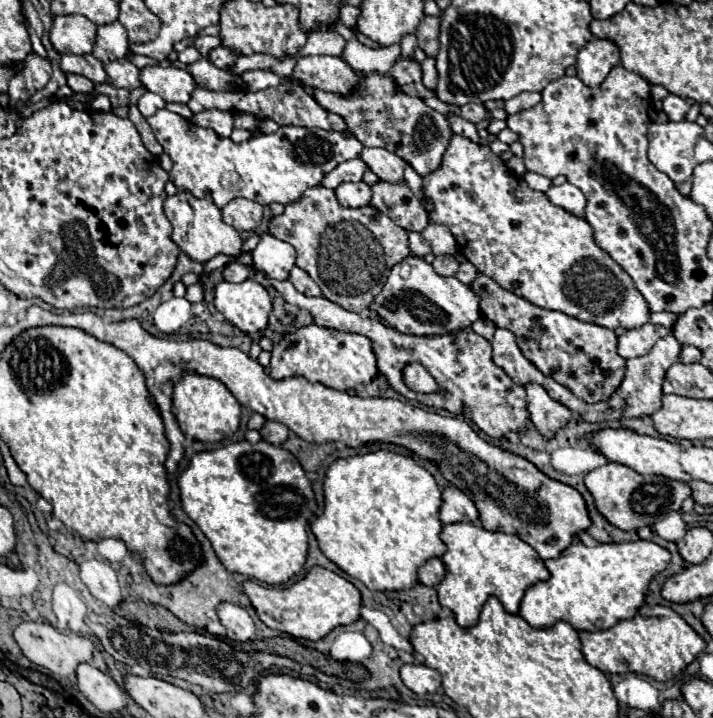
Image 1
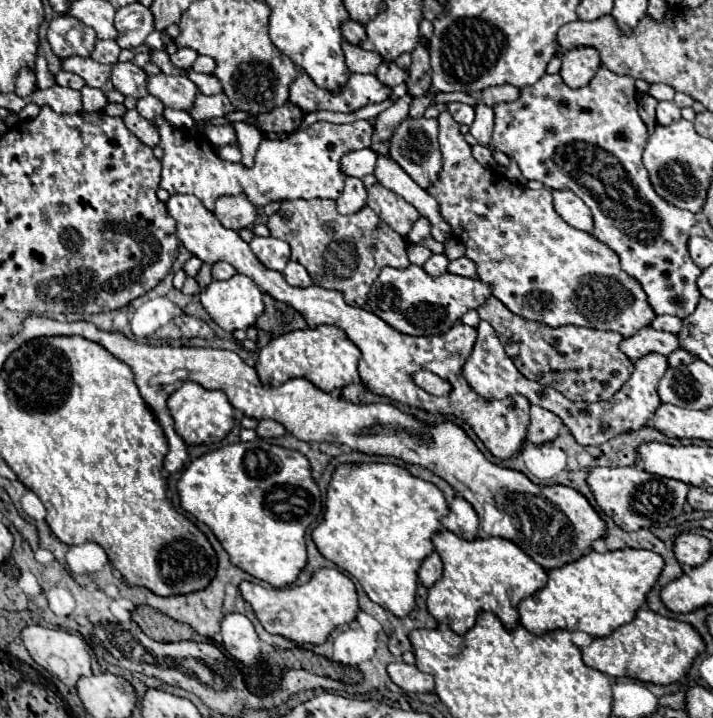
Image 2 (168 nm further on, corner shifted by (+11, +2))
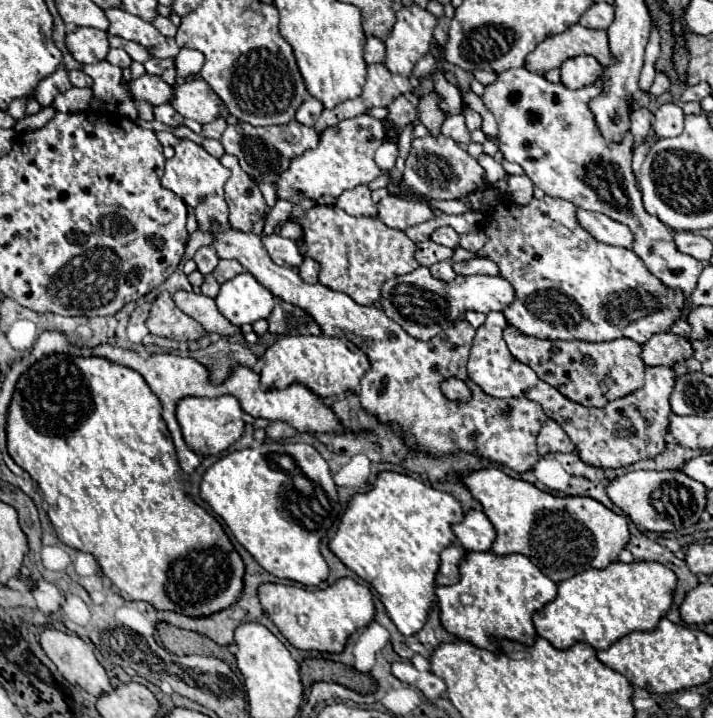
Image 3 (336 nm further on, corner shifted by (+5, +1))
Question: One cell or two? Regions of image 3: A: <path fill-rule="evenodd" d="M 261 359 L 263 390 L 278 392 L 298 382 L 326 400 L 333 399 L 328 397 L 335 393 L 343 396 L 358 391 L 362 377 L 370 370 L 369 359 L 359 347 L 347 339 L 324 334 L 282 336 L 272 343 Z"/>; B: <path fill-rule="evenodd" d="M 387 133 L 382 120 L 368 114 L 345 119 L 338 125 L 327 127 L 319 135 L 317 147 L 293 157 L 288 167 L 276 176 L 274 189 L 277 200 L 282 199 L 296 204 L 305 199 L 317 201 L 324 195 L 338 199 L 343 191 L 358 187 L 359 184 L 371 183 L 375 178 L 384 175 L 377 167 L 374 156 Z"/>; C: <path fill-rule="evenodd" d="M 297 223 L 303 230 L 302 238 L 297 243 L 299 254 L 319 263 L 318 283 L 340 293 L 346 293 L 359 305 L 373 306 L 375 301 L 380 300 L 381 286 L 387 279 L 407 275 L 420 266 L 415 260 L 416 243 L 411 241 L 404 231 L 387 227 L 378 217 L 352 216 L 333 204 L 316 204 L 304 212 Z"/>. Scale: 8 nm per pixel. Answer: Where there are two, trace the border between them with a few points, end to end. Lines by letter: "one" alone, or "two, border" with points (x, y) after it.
A: one
B: one
C: one

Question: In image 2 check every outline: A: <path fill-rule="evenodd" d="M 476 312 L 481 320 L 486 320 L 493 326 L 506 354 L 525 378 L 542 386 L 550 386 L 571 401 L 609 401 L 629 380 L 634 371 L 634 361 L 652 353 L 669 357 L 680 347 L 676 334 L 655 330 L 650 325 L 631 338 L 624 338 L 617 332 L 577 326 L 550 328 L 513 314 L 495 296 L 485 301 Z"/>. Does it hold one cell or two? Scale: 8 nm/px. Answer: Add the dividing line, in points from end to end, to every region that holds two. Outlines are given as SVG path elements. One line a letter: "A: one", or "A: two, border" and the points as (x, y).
A: two, border (624, 338), (620, 342), (619, 348), (633, 361)

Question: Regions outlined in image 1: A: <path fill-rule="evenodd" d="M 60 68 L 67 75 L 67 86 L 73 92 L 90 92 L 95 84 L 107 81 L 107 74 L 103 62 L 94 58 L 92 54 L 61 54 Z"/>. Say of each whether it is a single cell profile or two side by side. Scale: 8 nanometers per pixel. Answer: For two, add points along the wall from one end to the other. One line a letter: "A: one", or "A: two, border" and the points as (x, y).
A: two, border (66, 74), (78, 73), (85, 75), (93, 83)

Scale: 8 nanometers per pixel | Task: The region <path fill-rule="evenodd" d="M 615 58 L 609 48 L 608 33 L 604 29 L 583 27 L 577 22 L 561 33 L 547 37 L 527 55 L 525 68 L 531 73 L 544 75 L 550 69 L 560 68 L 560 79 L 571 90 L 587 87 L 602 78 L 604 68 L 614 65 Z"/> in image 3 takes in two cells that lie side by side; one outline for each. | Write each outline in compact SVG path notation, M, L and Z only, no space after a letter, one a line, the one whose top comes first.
M577 22L567 30L539 43L539 46L527 55L525 68L531 73L544 75L550 69L560 68L567 59L583 54L595 57L603 68L615 63L609 48L607 31L586 28Z
M583 54L564 61L560 71L560 83L571 90L576 90L587 87L602 78L604 68L595 57Z

